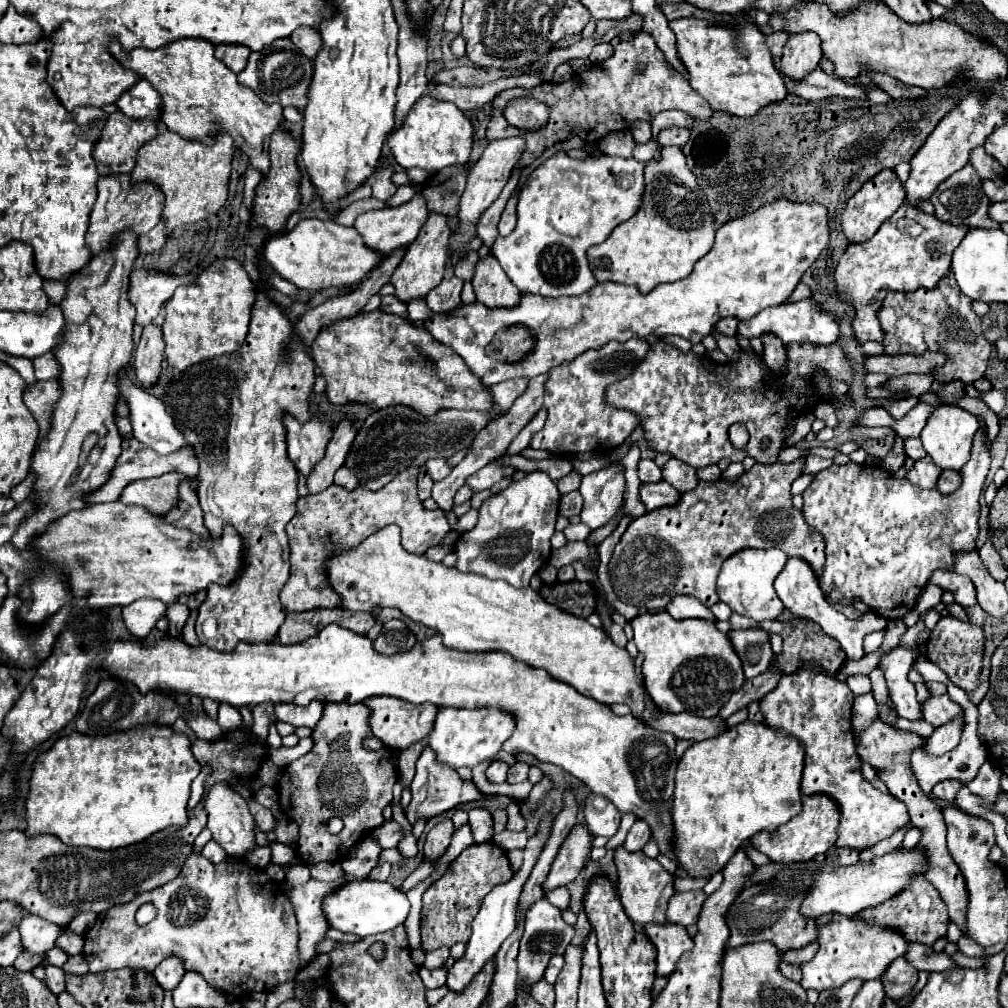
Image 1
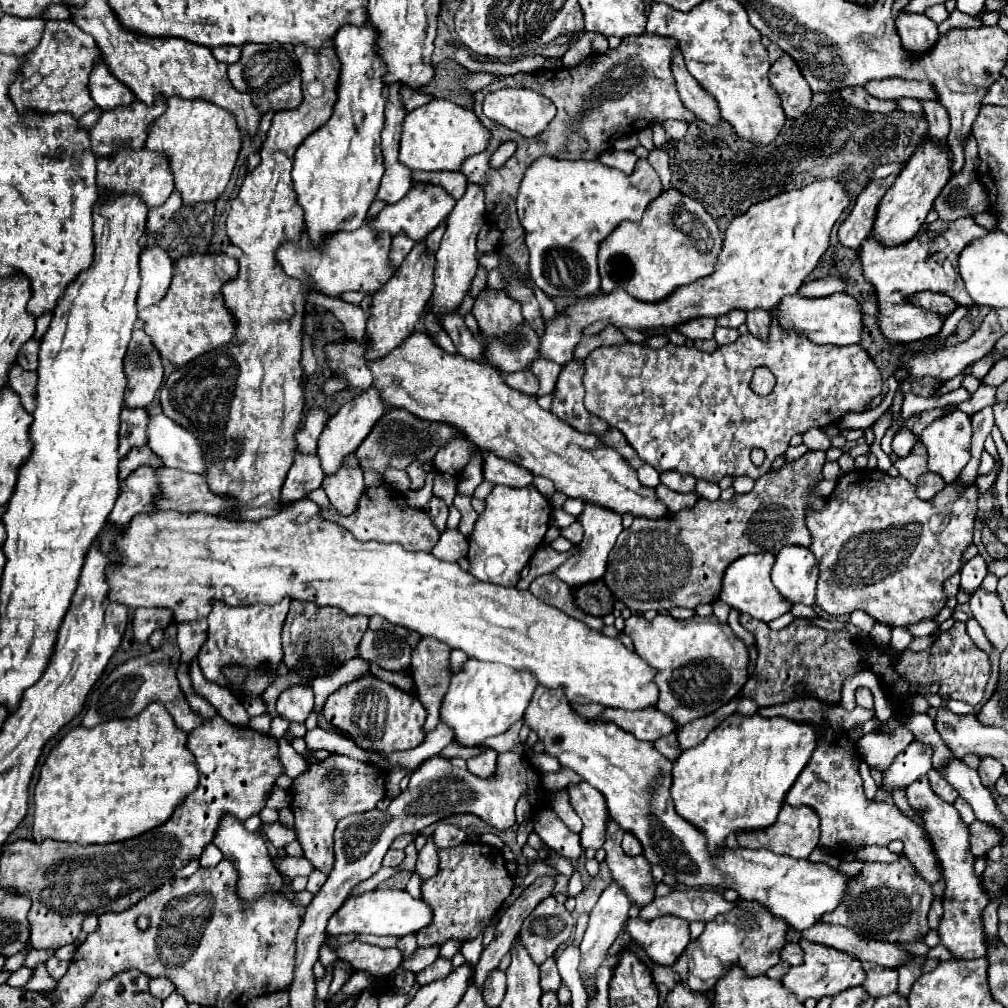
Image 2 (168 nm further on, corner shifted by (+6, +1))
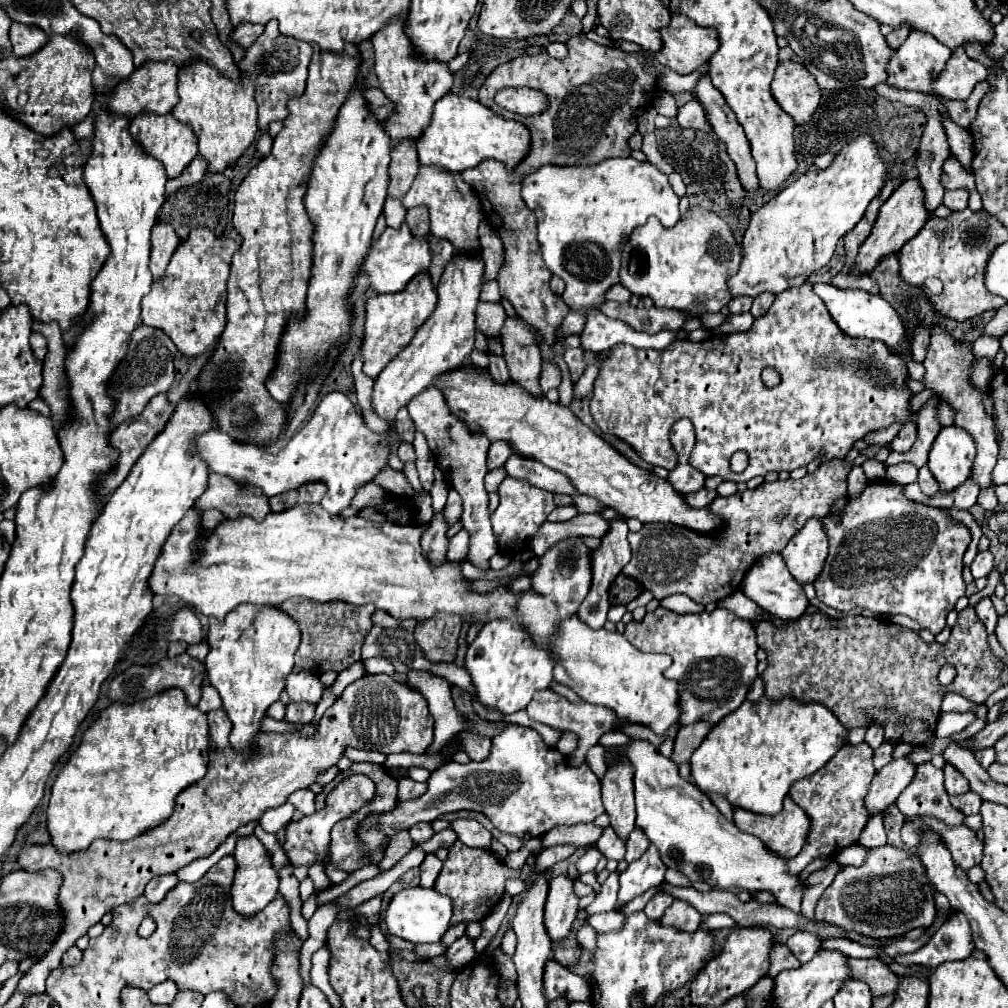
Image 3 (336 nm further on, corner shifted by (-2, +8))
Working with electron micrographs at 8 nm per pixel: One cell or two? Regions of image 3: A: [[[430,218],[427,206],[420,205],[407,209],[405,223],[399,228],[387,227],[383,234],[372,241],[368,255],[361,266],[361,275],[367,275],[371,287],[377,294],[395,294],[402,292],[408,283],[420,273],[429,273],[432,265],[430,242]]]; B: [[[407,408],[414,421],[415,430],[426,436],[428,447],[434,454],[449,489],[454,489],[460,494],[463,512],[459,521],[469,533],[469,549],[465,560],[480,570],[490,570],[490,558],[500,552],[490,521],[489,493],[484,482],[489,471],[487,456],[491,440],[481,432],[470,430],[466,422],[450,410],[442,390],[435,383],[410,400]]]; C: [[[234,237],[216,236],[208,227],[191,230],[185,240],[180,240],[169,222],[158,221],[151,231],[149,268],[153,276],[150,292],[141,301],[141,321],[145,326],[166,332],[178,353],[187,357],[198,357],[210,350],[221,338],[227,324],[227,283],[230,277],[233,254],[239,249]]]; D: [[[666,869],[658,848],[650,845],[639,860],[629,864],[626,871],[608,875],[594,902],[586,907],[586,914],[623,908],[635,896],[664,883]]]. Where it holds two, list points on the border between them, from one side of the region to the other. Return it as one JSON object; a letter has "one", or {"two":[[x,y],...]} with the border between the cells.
{"A":{"two":[[405,222],[408,229],[415,236],[427,235]]},"B":"one","C":{"two":[[181,240],[171,255],[164,272],[157,280],[153,281]]},"D":{"two":[[620,873],[617,897],[614,903],[616,909]]}}

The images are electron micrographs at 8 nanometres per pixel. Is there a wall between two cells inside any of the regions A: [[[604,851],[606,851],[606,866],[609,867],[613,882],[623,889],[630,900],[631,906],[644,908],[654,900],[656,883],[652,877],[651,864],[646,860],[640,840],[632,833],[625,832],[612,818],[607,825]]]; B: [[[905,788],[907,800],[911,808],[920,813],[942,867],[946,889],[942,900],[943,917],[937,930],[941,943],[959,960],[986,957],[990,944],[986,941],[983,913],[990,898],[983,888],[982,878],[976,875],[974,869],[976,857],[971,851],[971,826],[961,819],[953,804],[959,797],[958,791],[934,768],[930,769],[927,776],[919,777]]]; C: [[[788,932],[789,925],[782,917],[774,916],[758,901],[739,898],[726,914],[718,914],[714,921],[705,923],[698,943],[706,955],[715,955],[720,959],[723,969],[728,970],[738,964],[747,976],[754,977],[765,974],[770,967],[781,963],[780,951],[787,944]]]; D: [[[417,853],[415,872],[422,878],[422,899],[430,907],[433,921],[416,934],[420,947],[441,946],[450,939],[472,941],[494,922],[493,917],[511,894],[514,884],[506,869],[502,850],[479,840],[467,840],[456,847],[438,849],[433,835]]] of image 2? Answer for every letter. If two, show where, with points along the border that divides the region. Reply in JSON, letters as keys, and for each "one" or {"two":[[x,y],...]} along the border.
{"A":{"two":[[625,832],[620,843],[621,848],[630,855],[643,853]]},"B":{"two":[[927,776],[929,787],[938,796],[952,804]]},"C":"one","D":{"two":[[439,849],[436,872],[423,880]]}}

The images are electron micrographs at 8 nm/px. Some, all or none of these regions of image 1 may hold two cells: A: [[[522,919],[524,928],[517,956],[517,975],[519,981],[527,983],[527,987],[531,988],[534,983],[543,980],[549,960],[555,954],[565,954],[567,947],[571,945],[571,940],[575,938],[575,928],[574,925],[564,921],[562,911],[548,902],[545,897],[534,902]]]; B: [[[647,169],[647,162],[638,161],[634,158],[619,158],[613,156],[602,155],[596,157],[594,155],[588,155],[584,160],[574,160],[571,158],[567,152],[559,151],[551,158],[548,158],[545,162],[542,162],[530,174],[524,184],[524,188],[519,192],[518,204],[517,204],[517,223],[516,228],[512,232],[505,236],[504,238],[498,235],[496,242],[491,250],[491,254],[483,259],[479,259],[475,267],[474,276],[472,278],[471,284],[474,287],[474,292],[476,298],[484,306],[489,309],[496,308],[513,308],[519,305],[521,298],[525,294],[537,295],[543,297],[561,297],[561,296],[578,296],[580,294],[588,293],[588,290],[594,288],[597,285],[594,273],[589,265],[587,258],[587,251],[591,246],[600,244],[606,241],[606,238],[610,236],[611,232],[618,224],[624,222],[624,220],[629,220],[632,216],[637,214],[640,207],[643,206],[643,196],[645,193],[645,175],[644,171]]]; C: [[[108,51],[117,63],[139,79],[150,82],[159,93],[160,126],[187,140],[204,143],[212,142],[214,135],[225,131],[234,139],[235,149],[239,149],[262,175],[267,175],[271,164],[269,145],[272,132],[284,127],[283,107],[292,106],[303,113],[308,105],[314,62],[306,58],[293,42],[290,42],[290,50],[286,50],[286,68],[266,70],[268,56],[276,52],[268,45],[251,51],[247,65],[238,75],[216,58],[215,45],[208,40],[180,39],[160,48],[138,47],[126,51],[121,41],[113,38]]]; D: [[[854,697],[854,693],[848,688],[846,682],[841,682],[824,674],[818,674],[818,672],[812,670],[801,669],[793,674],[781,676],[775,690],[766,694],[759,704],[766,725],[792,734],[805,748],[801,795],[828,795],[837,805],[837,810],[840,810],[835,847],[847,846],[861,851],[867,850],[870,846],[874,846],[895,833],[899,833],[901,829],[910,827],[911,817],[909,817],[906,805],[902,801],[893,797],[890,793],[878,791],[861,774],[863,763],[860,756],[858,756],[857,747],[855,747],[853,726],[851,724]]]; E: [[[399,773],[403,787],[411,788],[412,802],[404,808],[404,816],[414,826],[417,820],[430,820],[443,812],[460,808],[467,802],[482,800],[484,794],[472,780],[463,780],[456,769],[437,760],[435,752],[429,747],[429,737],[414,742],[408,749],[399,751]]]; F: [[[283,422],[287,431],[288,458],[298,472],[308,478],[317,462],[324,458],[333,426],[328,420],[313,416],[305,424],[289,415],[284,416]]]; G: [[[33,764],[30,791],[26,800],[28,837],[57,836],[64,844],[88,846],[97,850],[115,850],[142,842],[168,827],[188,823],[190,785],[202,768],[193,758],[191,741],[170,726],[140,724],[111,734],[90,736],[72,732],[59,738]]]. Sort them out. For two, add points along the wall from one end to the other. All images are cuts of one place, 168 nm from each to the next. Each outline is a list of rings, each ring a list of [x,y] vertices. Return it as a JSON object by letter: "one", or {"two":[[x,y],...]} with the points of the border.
{"A":"one","B":{"two":[[492,252],[503,272],[522,295]]},"C":{"two":[[237,75],[236,78],[238,80],[247,85],[266,103],[275,103],[282,107]]},"D":"one","E":{"two":[[428,747],[417,757],[410,786]]},"F":"one","G":"one"}

